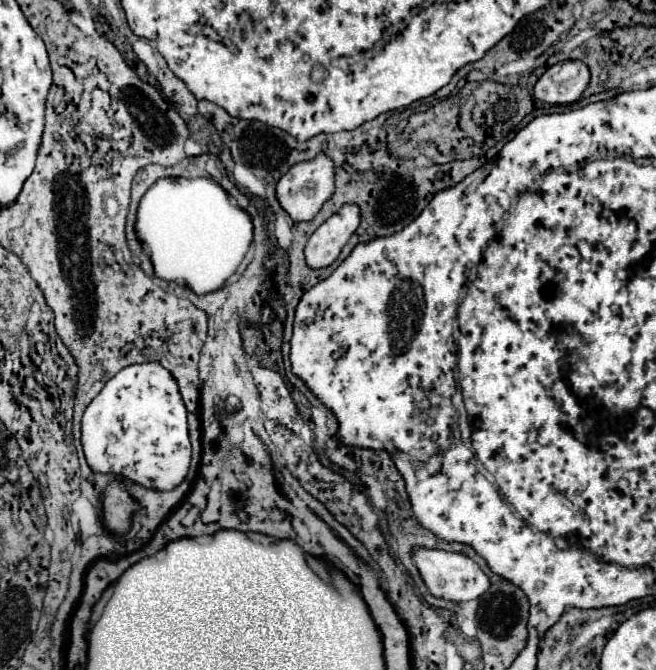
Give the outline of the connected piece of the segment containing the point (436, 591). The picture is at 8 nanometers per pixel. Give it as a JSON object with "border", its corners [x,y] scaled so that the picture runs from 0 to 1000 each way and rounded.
{"border":[[[634,818],[631,839],[634,839],[652,881],[668,893],[689,896],[689,899],[710,899],[710,896],[726,896],[747,878],[747,863],[732,851],[732,845],[720,833],[713,833],[707,827]]]}

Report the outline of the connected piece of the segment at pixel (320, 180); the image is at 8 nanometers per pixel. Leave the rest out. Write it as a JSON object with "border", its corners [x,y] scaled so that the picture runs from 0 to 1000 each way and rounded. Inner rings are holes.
{"border":[[[482,233],[482,239],[451,245],[451,251],[442,251],[439,260],[433,260],[421,278],[424,299],[430,310],[445,322],[451,331],[466,331],[476,328],[491,304],[506,293],[509,287],[509,251],[506,242],[497,233]]]}

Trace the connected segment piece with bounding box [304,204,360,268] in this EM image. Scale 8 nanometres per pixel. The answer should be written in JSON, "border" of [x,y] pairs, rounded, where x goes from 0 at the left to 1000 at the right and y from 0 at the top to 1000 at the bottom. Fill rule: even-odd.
{"border":[[[524,304],[509,322],[503,322],[470,358],[463,379],[473,400],[503,397],[515,382],[530,355],[549,337],[546,304]]]}

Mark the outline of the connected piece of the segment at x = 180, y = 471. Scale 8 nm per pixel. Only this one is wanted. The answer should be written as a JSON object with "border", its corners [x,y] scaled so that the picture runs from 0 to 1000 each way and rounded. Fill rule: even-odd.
{"border":[[[244,540],[201,543],[159,573],[125,621],[125,666],[143,704],[198,713],[232,731],[268,728],[290,696],[287,612],[268,564]]]}

